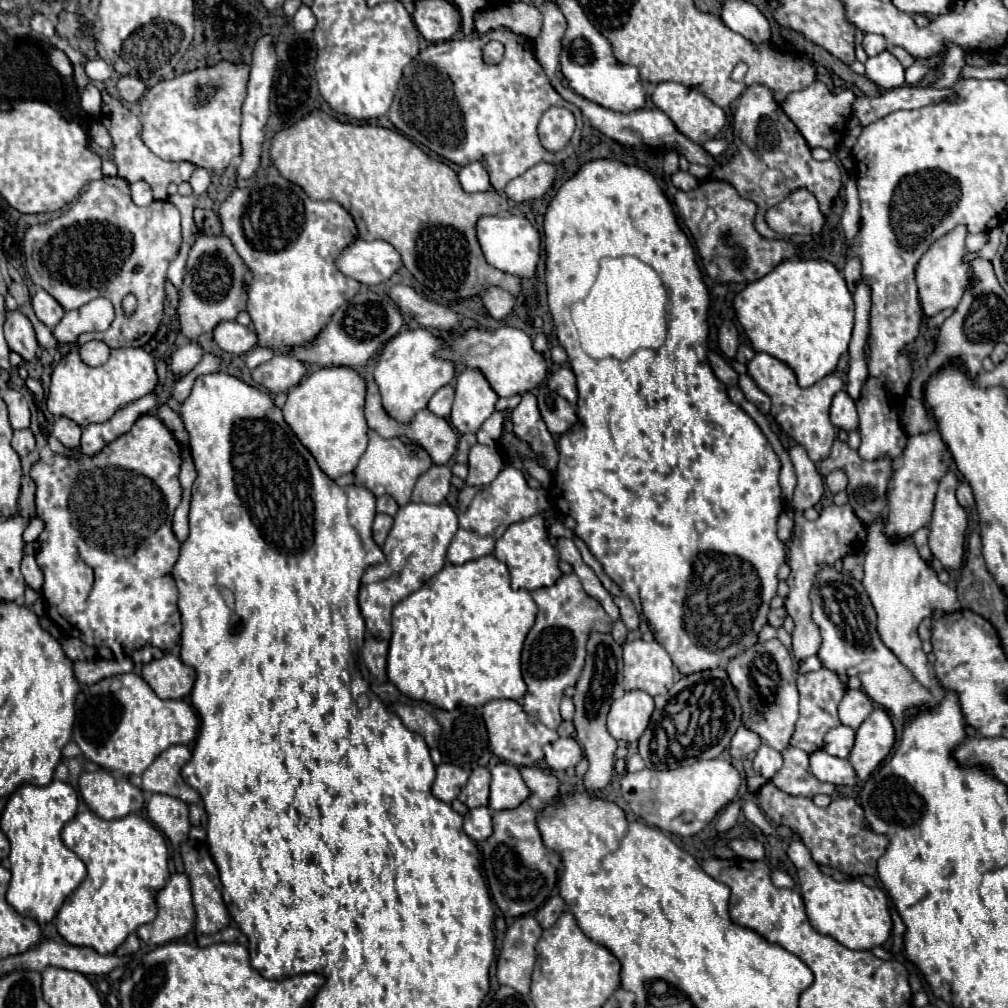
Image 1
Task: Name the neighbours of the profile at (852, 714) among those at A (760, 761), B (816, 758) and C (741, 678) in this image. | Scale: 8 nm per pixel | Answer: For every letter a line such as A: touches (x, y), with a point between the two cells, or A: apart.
A: apart
B: apart
C: apart

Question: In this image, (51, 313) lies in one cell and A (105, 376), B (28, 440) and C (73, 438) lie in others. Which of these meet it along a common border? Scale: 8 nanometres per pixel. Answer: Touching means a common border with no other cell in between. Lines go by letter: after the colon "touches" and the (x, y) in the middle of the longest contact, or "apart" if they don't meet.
A: apart
B: apart
C: apart

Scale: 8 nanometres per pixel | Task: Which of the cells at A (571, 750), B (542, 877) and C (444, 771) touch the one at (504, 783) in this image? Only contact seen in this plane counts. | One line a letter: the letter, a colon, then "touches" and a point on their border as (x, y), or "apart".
A: apart
B: touches (523, 800)
C: apart

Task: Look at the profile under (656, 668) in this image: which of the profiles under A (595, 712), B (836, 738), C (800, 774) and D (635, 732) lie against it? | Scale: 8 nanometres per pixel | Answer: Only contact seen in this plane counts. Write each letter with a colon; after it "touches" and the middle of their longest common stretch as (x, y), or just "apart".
A: touches (622, 669)
B: apart
C: apart
D: touches (641, 690)

